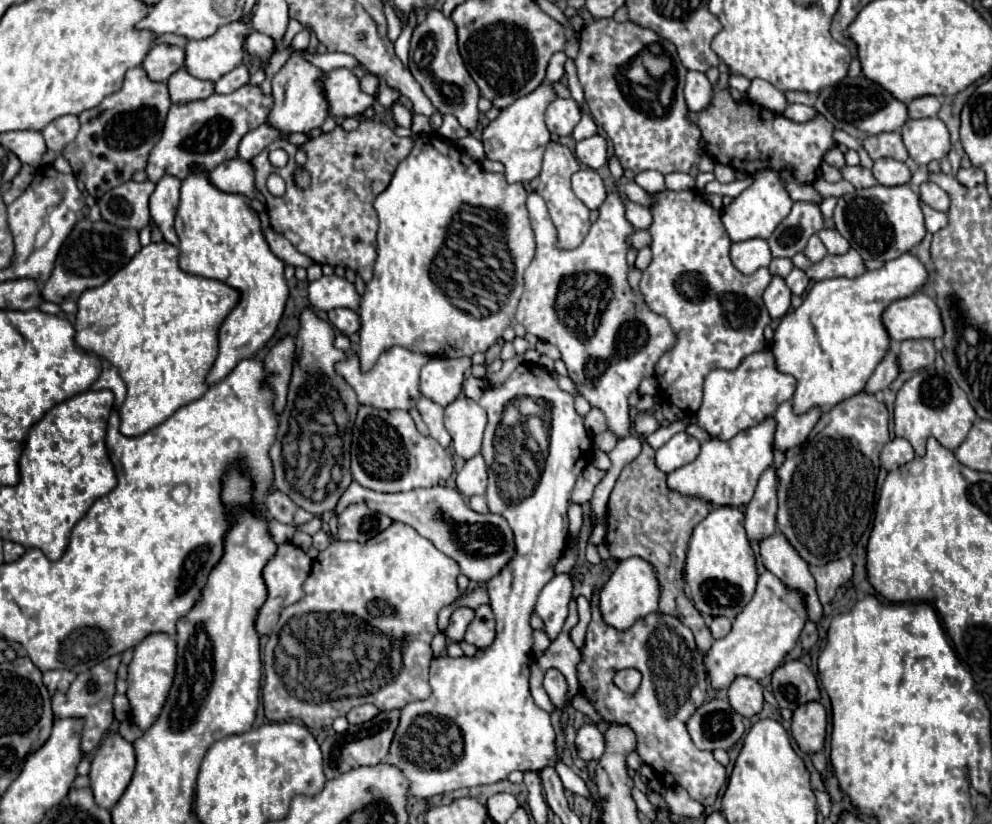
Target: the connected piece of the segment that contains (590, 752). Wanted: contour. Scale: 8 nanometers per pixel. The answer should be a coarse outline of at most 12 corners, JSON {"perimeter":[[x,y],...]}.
{"perimeter":[[584,724],[576,734],[582,760],[604,754],[604,738],[596,724]]}

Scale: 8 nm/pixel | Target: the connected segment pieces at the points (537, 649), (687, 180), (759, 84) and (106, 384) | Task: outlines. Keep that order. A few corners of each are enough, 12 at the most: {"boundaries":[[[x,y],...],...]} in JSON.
{"boundaries":[[[536,630],[532,652],[534,656],[548,648],[550,640],[544,632]],[[672,172],[664,178],[668,190],[694,188],[694,178]],[[756,78],[748,100],[784,112],[786,96],[772,84]],[[102,360],[100,378],[92,390],[112,390],[116,408],[126,398],[118,368]]]}

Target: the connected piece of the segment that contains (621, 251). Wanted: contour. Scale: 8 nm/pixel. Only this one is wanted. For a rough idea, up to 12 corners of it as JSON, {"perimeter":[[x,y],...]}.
{"perimeter":[[614,192],[556,250],[528,194],[536,256],[516,322],[558,346],[622,440],[628,394],[676,340],[628,286],[634,226]]}

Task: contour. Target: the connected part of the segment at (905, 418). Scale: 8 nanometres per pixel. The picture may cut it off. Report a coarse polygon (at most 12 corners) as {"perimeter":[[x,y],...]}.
{"perimeter":[[918,370],[898,390],[894,432],[924,456],[956,450],[976,412],[948,372]]}

